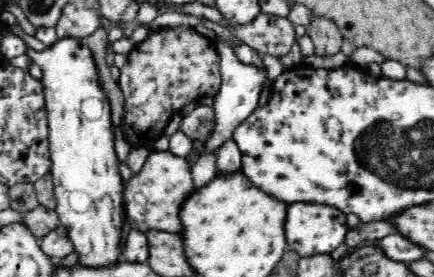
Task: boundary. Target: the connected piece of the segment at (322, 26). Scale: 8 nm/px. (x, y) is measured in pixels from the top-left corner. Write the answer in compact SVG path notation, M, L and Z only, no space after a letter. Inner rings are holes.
M316 16L306 34L311 37L314 43L314 54L334 57L334 54L342 52L344 36L330 20Z

